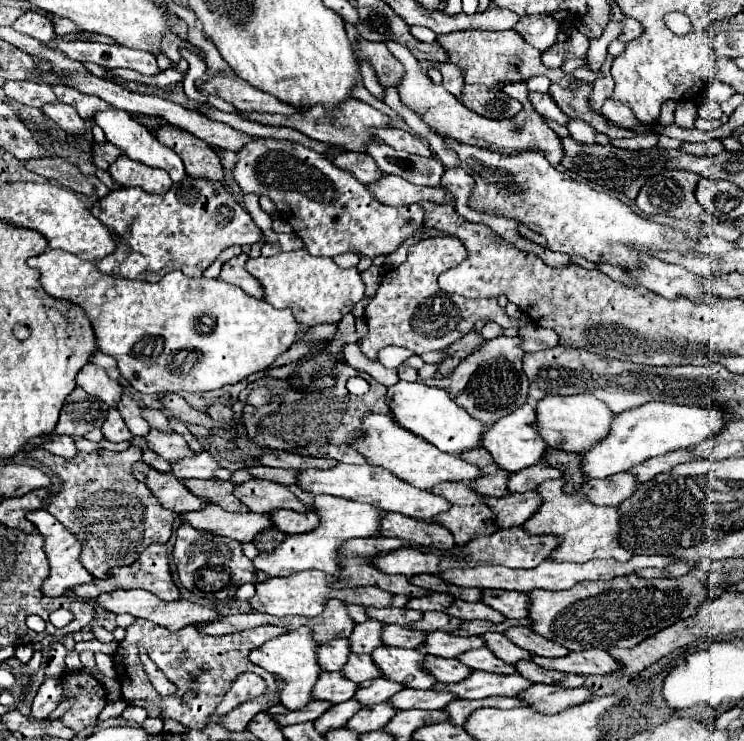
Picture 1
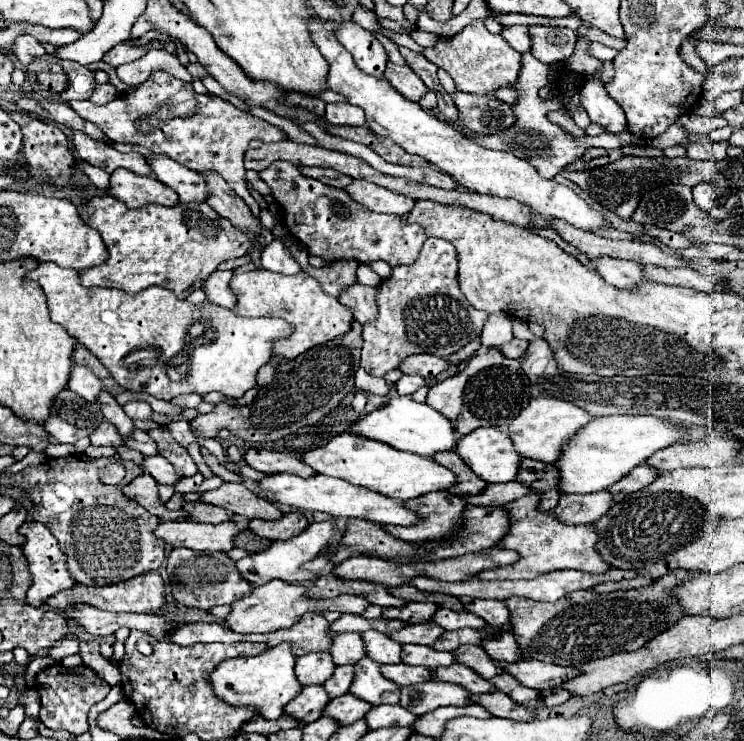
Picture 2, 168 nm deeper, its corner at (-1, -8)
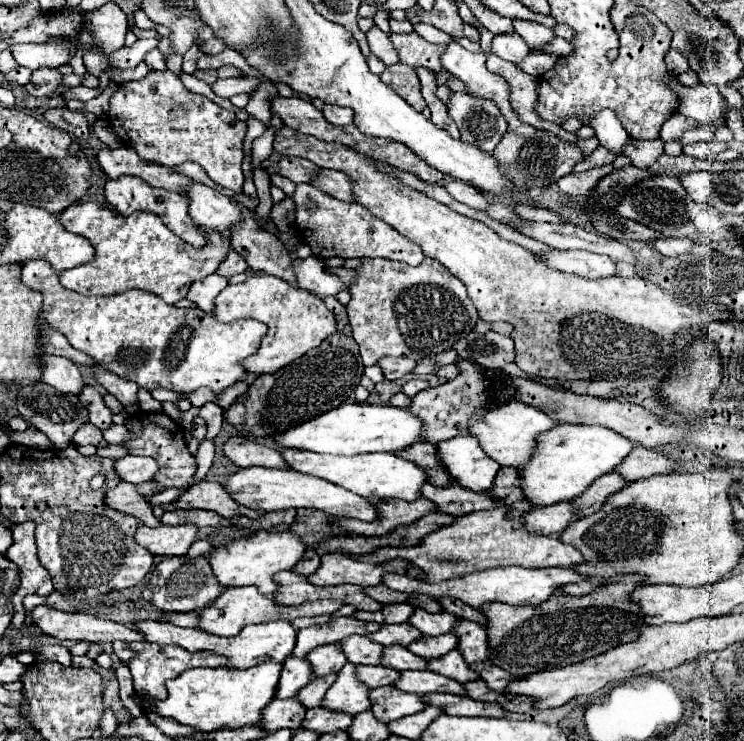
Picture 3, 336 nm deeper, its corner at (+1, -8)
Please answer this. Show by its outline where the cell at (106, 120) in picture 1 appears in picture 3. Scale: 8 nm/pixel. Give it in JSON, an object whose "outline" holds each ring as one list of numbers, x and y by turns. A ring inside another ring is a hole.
{"outline":[[200,182,190,186,188,198,192,220,202,228,216,230,224,240,230,240,230,230,242,220,240,206]]}

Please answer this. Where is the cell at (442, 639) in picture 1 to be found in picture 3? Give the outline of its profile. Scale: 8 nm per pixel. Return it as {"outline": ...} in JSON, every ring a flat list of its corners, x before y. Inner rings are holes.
{"outline":[[388,646,382,652,380,658,380,666,404,672,404,670,424,670,426,668,426,660,422,660,420,656,414,656,408,648,400,648,400,646]]}

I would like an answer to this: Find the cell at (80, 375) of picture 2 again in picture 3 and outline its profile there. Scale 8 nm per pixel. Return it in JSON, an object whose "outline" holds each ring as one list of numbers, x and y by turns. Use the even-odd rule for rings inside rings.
{"outline":[[42,354,40,356,40,366,42,366,40,382,48,384,48,386,52,386,52,388,56,388,60,392,78,394,80,388,84,386,78,366,74,362,70,362,68,358]]}

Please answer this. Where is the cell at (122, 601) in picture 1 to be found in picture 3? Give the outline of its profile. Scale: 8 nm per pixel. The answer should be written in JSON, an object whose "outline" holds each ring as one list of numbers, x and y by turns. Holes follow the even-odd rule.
{"outline":[[36,606,30,612,32,624,40,628,42,634,56,640,86,640,86,642,134,642,142,640,142,634,126,628,118,622,108,622,90,614,70,614,46,606]]}

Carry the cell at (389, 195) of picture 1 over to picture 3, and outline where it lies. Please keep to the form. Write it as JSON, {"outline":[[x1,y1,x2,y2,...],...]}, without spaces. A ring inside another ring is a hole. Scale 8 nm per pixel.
{"outline":[[320,170,318,176,314,176,314,180,310,184,314,184,318,190,322,190,338,200,354,202,350,178,338,170]]}

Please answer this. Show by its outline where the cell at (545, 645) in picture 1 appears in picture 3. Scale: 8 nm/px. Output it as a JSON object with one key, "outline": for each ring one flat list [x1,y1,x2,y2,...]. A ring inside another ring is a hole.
{"outline":[[456,620,452,634,458,638,456,648,468,664,474,664,474,662,488,658,486,632,480,624,474,624,474,622,468,622,468,620]]}

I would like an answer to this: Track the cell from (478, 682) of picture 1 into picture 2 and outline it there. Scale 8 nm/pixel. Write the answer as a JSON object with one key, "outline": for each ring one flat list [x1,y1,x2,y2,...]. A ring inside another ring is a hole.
{"outline":[[424,682,406,686,400,704,422,716,440,706,468,706,472,704,472,692,452,682]]}

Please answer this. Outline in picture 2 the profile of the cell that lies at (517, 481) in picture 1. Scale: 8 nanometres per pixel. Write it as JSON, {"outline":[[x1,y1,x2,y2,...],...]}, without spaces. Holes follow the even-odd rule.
{"outline":[[512,480,506,484,488,484,480,496,470,496,470,498,466,498,466,502,484,504,484,506,506,506,506,504,518,500,520,496,526,496,528,492,532,492,532,488,528,484]]}

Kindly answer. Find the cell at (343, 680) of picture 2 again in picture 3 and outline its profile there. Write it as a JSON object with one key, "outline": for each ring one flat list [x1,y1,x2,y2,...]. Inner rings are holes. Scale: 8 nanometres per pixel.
{"outline":[[324,676,324,678,312,680,310,684,306,684,306,686,296,694,298,702,300,702,304,708,316,708,316,706,320,706,322,696,324,696,326,690,334,684,334,680,336,680,336,676]]}

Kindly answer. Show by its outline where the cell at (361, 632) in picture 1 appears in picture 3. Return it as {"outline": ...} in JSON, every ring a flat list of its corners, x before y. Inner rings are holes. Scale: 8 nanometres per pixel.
{"outline":[[326,644,326,646,314,648,310,654,306,654,306,660,312,666,312,672,316,678,336,674,346,664,346,656,342,656,342,652,338,652,336,644]]}

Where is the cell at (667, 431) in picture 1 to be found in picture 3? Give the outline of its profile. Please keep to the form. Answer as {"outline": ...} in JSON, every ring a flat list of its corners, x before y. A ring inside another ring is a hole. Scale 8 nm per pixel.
{"outline":[[558,424,538,434,532,458,520,470,522,492,532,506,568,502,580,496,596,478,612,472,614,466,628,456,632,446,634,444,630,440,610,432,610,428]]}

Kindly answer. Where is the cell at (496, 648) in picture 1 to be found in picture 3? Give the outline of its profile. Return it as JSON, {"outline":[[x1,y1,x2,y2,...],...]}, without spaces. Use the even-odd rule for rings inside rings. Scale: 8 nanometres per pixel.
{"outline":[[452,650,452,652,448,652,446,656,442,656,442,658,438,658,438,660,428,660,426,670,438,672,438,674,442,674,442,676,448,676,448,678,460,682,460,684,478,678,478,674,468,668,468,664,464,662,464,658,460,656,458,650]]}

